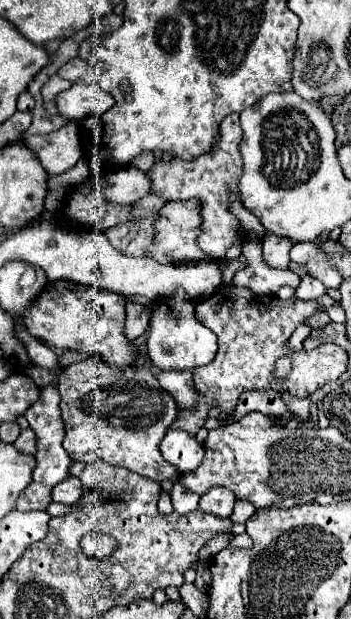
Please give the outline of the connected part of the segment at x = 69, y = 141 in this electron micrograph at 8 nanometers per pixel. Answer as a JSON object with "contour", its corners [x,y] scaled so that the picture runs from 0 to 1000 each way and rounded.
{"contour":[[[188,199],[188,205],[177,205],[165,215],[80,218],[68,231],[108,250],[137,283],[171,283],[205,273],[234,254],[222,205],[205,199]]]}

